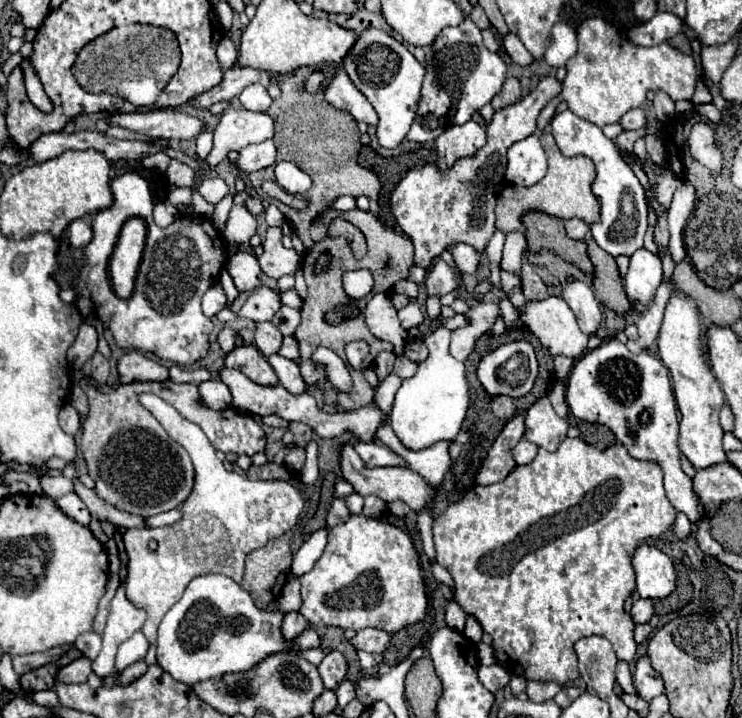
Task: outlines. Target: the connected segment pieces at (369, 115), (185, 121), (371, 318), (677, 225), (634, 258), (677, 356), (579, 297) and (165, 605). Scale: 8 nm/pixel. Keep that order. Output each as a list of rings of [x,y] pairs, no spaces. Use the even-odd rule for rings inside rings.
[[[340,66],[336,68],[336,74],[330,78],[328,86],[324,88],[324,96],[332,106],[350,112],[358,122],[366,122],[374,126],[378,124],[378,114],[374,112],[374,108],[370,108],[370,102],[366,100],[366,96],[362,96],[362,92],[354,88],[344,68]]]
[[[166,108],[166,110],[148,110],[148,112],[132,112],[132,114],[124,114],[124,112],[116,112],[106,116],[106,122],[110,126],[120,126],[120,128],[128,128],[134,130],[138,134],[144,136],[152,136],[152,138],[194,138],[198,136],[202,122],[196,116]]]
[[[374,294],[366,304],[364,316],[370,332],[380,340],[392,340],[394,352],[400,356],[404,352],[408,332],[400,326],[390,298],[386,294]]]
[[[684,182],[676,188],[670,210],[668,210],[668,226],[670,226],[670,244],[668,244],[668,252],[672,256],[672,260],[678,264],[686,258],[684,246],[682,246],[682,228],[694,208],[694,186],[690,182]]]
[[[640,248],[630,256],[630,268],[624,276],[626,294],[632,302],[652,302],[656,288],[662,282],[660,258],[646,248]]]
[[[678,292],[670,296],[664,312],[664,322],[660,328],[658,350],[662,362],[670,370],[672,388],[680,410],[678,446],[682,454],[690,460],[690,464],[696,470],[726,462],[726,452],[722,448],[724,430],[718,420],[718,412],[724,404],[724,392],[704,360],[702,344],[700,344],[700,314],[692,298]]]
[[[574,280],[562,286],[562,298],[566,300],[566,304],[572,308],[572,312],[578,318],[578,326],[584,334],[592,336],[600,322],[602,322],[602,310],[600,310],[600,302],[594,296],[592,288],[586,282]]]
[[[140,394],[140,404],[152,412],[152,416],[164,426],[172,440],[188,450],[196,470],[192,494],[182,506],[184,518],[178,524],[150,530],[126,530],[124,534],[124,546],[128,554],[126,596],[132,604],[148,614],[142,632],[146,640],[154,644],[160,620],[170,610],[170,606],[178,602],[184,588],[194,576],[218,572],[232,578],[234,582],[240,582],[244,574],[246,554],[288,532],[296,524],[298,514],[304,510],[304,500],[300,492],[284,480],[264,482],[228,472],[218,460],[216,450],[206,434],[162,398],[154,394]],[[148,540],[158,542],[156,552],[148,550]],[[222,548],[232,548],[232,564],[220,564]]]

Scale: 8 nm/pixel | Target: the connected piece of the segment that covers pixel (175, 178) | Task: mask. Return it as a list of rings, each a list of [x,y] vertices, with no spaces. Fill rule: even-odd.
[[[170,160],[166,176],[174,186],[184,186],[184,188],[194,186],[194,170],[182,160]]]

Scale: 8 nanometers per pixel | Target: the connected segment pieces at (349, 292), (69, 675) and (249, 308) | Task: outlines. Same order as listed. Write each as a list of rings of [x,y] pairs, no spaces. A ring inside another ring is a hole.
[[[364,268],[362,270],[346,272],[344,274],[344,290],[346,290],[346,296],[348,298],[362,298],[364,294],[370,292],[370,282],[372,282],[372,274],[366,272]],[[362,278],[364,278],[364,284],[362,284]]]
[[[78,658],[66,666],[62,666],[56,674],[56,682],[62,684],[78,684],[78,682],[86,682],[88,674],[92,672],[90,668],[90,660],[88,658]]]
[[[258,287],[248,296],[246,304],[238,314],[254,322],[266,322],[266,320],[272,320],[272,316],[280,310],[280,306],[282,306],[282,300],[278,290]]]

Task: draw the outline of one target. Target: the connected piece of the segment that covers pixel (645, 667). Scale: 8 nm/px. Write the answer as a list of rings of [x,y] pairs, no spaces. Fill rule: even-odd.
[[[642,656],[636,662],[636,670],[634,670],[634,688],[638,692],[640,698],[644,698],[646,702],[650,702],[652,698],[660,696],[664,692],[664,682],[660,678],[660,674],[654,672],[654,668],[650,666],[650,660],[646,656]]]

